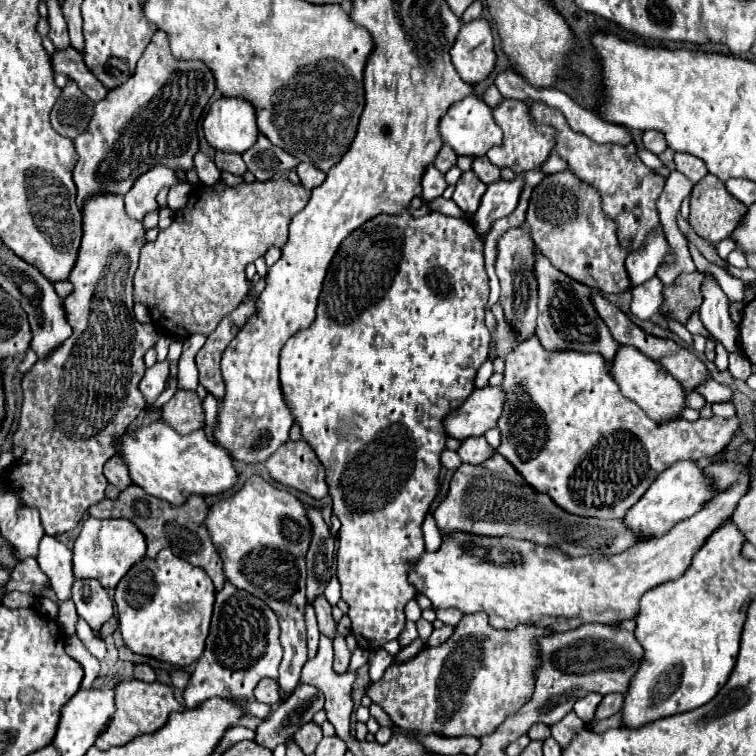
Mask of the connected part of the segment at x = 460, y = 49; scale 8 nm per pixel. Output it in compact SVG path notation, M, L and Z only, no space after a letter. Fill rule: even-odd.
M485 18L461 26L451 48L451 60L457 74L467 84L477 84L491 74L495 66L495 44L491 26Z

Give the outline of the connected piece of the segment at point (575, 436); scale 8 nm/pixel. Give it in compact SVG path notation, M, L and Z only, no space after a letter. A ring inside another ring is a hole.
M531 336L529 340L525 340L523 344L517 346L515 352L511 352L505 358L505 380L503 380L503 392L505 392L505 406L503 406L503 414L497 422L499 430L501 430L501 446L497 448L507 460L511 460L511 464L515 464L515 468L519 468L519 472L523 474L523 478L533 486L539 488L541 492L547 492L563 510L577 514L577 516L595 516L595 518L623 518L625 512L645 494L645 490L655 482L655 478L667 470L669 466L673 466L675 462L681 460L699 460L699 458L709 458L715 456L717 452L721 452L721 448L727 446L727 440L731 440L733 432L741 426L739 418L699 418L695 422L687 422L683 418L671 418L665 422L655 422L651 420L635 402L627 400L621 392L619 386L611 380L607 368L605 368L605 360L599 354L585 354L585 352L573 352L573 350L545 350L539 342L537 336Z

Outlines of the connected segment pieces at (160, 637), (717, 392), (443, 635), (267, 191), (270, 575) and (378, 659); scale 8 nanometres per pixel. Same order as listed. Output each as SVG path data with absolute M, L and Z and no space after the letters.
M165 548L157 554L157 558L145 558L137 562L117 584L113 600L119 614L121 636L129 650L177 666L189 666L203 654L215 600L215 586L203 568L197 568L191 562L181 560L179 556L171 554L169 548Z
M707 380L707 384L701 384L697 388L697 392L711 404L715 402L725 402L725 400L731 400L731 388L729 386L723 386L715 380Z
M443 626L439 630L433 630L433 634L425 642L425 646L439 646L439 644L443 644L451 636L451 632L453 632L453 626Z
M273 178L273 180L267 180L267 182L253 182L253 184L243 182L239 186L227 186L225 182L219 182L219 184L213 184L213 186L197 186L197 188L193 188L191 194L189 194L187 206L175 212L173 224L167 230L161 230L155 242L147 242L141 248L141 260L139 260L139 268L135 272L135 292L133 292L133 296L135 296L135 300L143 302L149 308L155 328L161 334L179 336L179 338L187 338L187 336L193 336L193 334L209 336L217 328L217 324L223 320L223 316L233 312L243 302L245 294L249 292L249 280L245 278L245 266L249 262L255 262L259 256L263 256L269 246L283 246L287 242L289 222L297 212L301 212L305 208L305 204L309 202L309 196L311 196L309 190L305 190L301 184L291 184L287 178Z
M253 474L243 488L215 502L207 516L205 526L223 560L223 572L231 584L247 590L265 600L277 612L281 624L283 660L279 666L279 686L291 696L299 684L301 668L307 662L305 638L305 554L311 542L311 526L307 524L305 506L287 490L277 488Z
M383 648L371 650L368 660L370 680L372 682L380 680L391 662L393 662L393 658Z

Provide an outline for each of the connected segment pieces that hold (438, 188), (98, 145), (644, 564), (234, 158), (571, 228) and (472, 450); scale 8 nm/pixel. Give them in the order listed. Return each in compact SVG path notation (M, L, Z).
M431 164L425 168L427 172L423 172L423 178L421 178L421 186L423 186L423 200L431 202L433 198L441 196L443 190L447 188L447 182L445 182L445 176Z
M157 30L137 62L137 70L125 84L107 92L107 96L95 104L93 118L83 134L75 138L75 148L79 160L73 170L73 180L77 184L77 206L83 208L85 200L99 194L127 194L135 178L153 168L155 164L167 164L177 170L179 166L187 172L193 168L193 156L199 150L197 120L207 108L215 92L215 80L211 70L203 62L179 62L173 58L167 42L167 34Z
M745 472L739 478L739 484L735 488L729 488L723 492L723 496L709 500L701 512L695 516L679 522L673 530L659 538L641 540L633 548L611 554L611 556L579 556L571 558L559 548L547 548L539 546L527 540L517 538L491 538L491 536L477 536L469 532L451 532L441 538L441 546L435 552L423 552L419 560L413 562L409 570L409 582L417 588L419 594L425 594L433 608L457 608L463 614L475 614L485 612L491 616L491 624L495 628L515 628L517 624L535 624L551 628L553 632L563 632L577 628L585 622L601 622L601 624L617 624L625 618L635 618L639 612L639 600L641 596L669 580L679 578L691 564L693 552L699 550L699 546L705 542L705 538L719 528L727 518L731 518L735 504L739 502L739 496L747 492L747 476Z
M217 152L215 154L215 164L221 168L221 170L227 170L231 174L237 174L237 176L243 176L247 172L247 166L243 162L243 158L239 154L227 154L227 152Z
M571 170L547 174L541 180L541 184L537 184L533 188L531 198L529 198L529 208L527 208L527 224L529 224L535 246L539 246L539 250L567 276L571 276L571 278L579 280L581 284L587 284L595 290L601 290L605 294L617 294L617 292L629 290L629 280L627 280L627 274L623 268L627 252L623 252L623 248L619 248L615 222L609 220L605 216L605 212L601 210L601 200L599 200L599 194L595 192L595 188L591 188L583 180L579 180Z
M483 436L481 438L467 438L461 442L457 454L467 464L481 464L483 460L487 460L487 456L493 454L493 448L487 444L487 440Z

